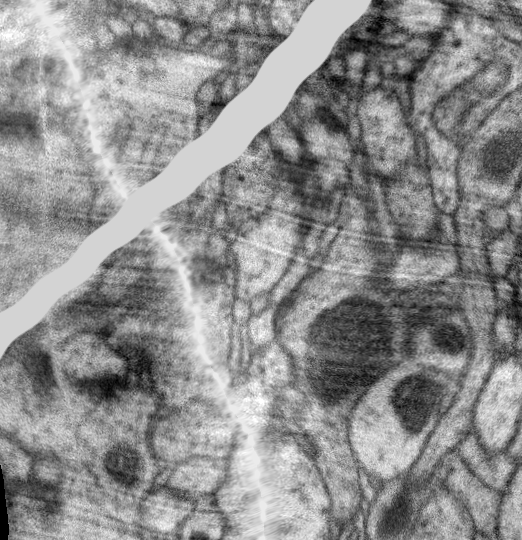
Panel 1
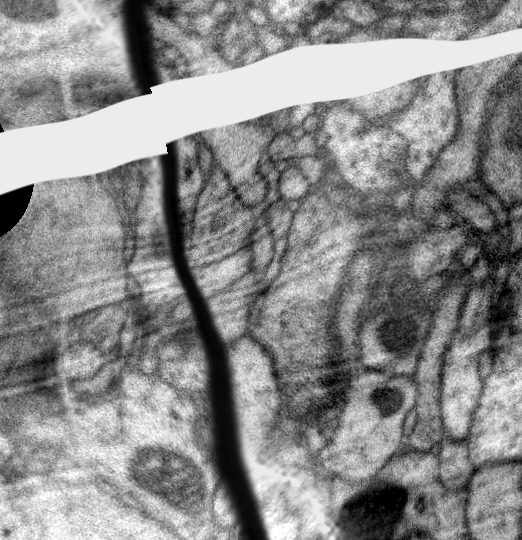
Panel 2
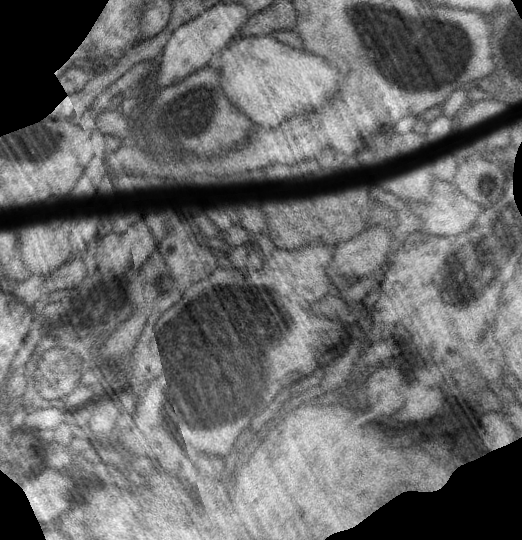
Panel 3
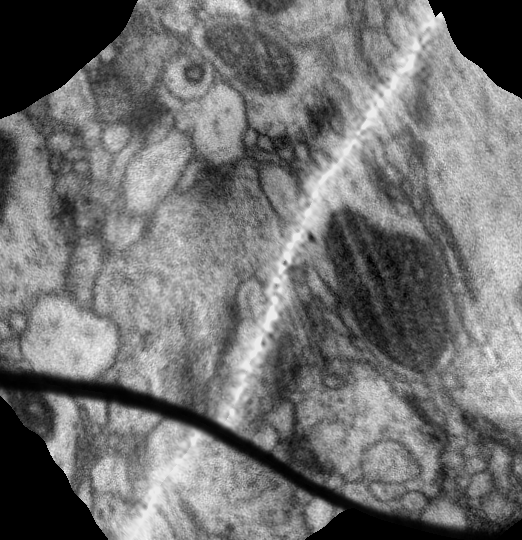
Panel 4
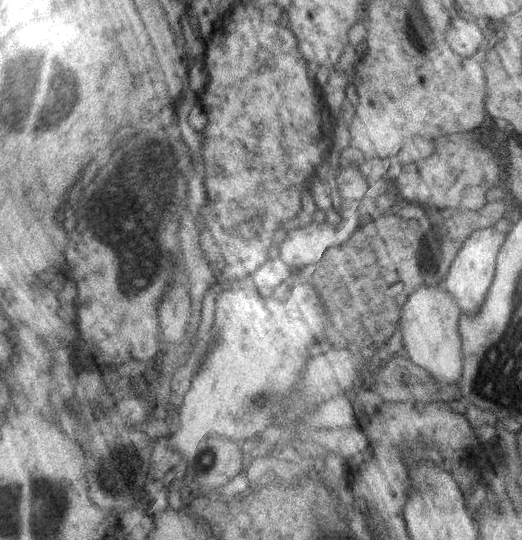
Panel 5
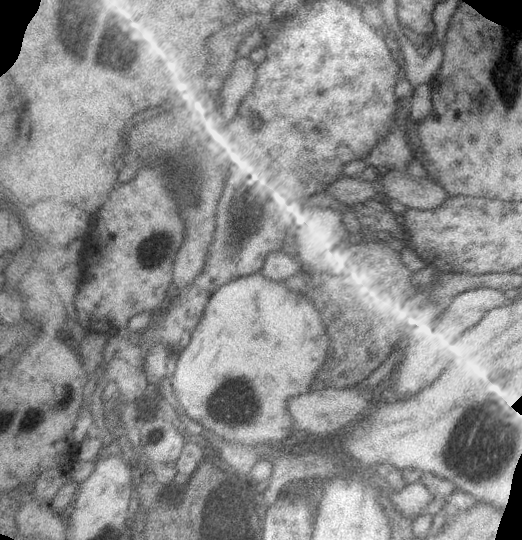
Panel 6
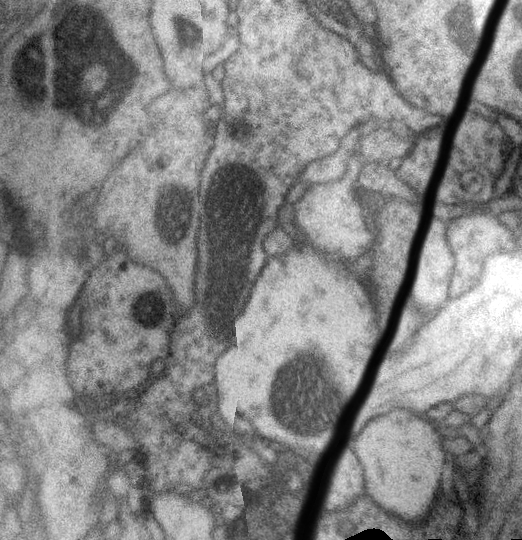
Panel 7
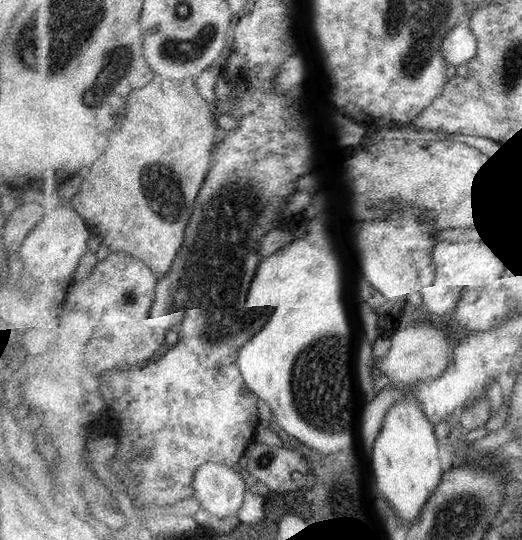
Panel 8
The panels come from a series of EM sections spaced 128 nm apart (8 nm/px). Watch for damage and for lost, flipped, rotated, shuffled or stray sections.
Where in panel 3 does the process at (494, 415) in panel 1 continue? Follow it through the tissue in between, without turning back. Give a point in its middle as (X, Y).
(195, 42)

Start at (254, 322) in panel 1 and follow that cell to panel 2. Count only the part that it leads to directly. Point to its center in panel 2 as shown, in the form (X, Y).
(227, 326)

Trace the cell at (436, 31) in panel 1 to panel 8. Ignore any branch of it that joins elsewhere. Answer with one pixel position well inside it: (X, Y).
(460, 45)

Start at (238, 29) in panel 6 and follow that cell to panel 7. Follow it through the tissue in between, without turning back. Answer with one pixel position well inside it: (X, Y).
(152, 206)

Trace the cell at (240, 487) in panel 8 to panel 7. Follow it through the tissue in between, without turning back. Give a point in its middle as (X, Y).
(188, 526)

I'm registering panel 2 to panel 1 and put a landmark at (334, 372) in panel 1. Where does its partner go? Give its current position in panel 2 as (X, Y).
(311, 386)

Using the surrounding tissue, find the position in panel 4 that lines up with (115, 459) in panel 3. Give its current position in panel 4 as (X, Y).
(472, 411)

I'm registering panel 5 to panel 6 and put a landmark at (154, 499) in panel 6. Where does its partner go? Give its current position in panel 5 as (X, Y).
(238, 514)

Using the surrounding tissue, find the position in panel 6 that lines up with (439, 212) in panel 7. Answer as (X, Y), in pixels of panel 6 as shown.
(468, 277)

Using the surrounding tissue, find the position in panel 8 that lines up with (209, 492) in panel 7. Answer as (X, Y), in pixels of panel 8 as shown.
(236, 469)

